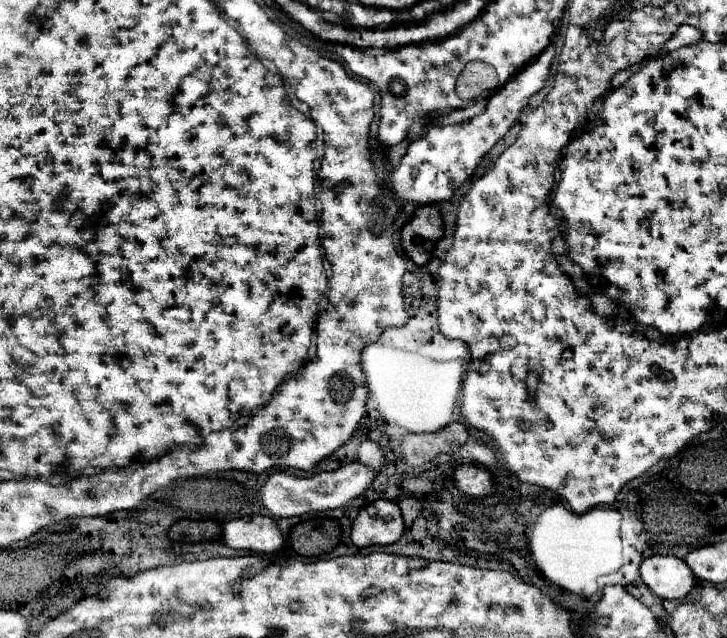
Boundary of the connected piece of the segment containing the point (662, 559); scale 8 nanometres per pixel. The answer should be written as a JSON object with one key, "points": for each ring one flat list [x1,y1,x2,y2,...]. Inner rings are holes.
{"points":[[652,555,640,565,642,581,662,599,682,599,694,587,692,569,674,555]]}

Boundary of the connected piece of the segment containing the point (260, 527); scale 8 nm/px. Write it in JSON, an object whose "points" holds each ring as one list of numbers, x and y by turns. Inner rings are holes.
{"points":[[256,515,250,519,232,519,222,527,224,543,232,549,256,553,274,553,282,545,282,535,272,517]]}

